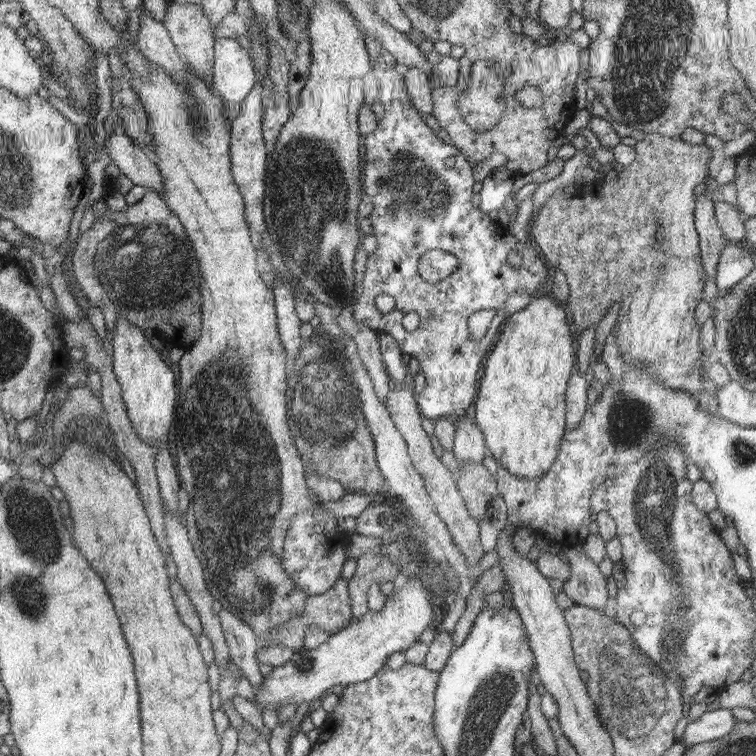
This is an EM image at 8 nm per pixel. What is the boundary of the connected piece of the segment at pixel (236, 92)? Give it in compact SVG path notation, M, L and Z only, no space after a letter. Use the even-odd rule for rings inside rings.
M220 38L215 40L214 65L212 65L212 89L220 94L231 107L237 110L248 98L249 92L256 86L256 68L252 66L253 59L248 51L232 38Z

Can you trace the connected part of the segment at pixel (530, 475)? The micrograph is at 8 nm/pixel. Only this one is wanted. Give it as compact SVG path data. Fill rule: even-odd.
M542 292L502 325L502 334L486 359L485 375L471 413L494 459L523 480L537 480L549 472L561 450L566 422L564 392L576 354L566 312L558 303L550 293Z

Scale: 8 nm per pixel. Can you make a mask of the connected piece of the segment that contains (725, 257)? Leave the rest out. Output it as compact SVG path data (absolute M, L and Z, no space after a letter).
M730 240L726 244L716 264L716 276L714 276L719 292L722 294L730 292L732 286L736 286L754 269L753 252L740 242L734 243Z

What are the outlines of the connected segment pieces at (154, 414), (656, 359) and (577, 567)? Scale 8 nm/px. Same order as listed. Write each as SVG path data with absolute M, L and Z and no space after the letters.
M118 317L118 324L112 333L113 372L121 385L121 395L126 412L136 435L145 443L158 440L164 436L174 418L174 402L176 402L176 374L164 360L162 352L158 352L144 336L138 325L130 323L126 317Z
M644 132L642 140L637 140L634 162L628 166L619 168L615 180L606 182L601 179L598 182L588 184L588 186L582 186L570 198L566 198L563 191L552 194L550 200L544 204L542 214L538 212L536 218L534 218L534 222L529 224L528 228L531 238L530 242L542 254L542 259L546 260L550 266L562 270L564 275L566 275L569 286L569 298L566 300L566 303L567 307L570 308L571 319L576 330L582 333L586 328L592 328L592 326L598 325L600 320L608 314L611 306L620 304L618 320L616 320L613 327L620 358L628 362L628 364L634 364L636 368L648 366L658 380L674 386L674 388L680 388L682 384L685 384L686 379L696 370L696 363L700 360L702 350L699 343L701 324L696 322L694 316L696 305L700 303L700 298L702 298L702 292L704 292L704 286L706 286L707 280L704 280L704 260L700 260L700 236L696 234L694 208L697 204L694 188L698 184L702 184L702 182L706 183L706 178L710 176L708 164L712 160L712 151L705 143L692 145L691 143L685 142L679 136L662 136L660 133Z
M564 549L569 554L570 577L564 583L564 592L574 604L604 612L608 604L607 579L598 569L598 565L584 553Z

